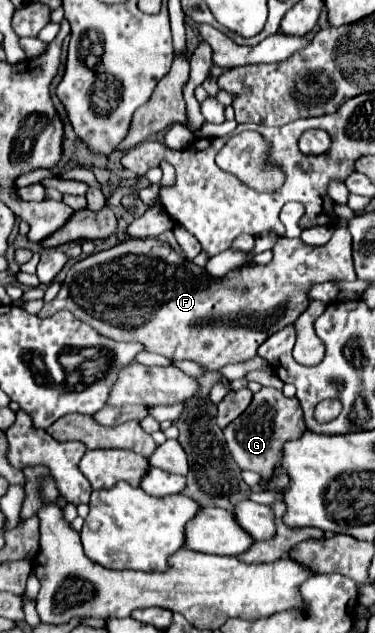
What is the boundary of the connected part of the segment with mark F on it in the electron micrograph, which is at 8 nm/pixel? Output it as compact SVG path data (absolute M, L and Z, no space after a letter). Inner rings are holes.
M337 226L335 232L333 232L333 238L325 244L325 246L319 246L319 248L311 248L311 246L305 246L299 238L279 238L275 248L273 248L273 260L267 264L267 266L243 266L241 270L235 270L233 274L225 274L223 278L213 278L209 276L209 272L205 268L199 268L197 264L185 260L183 256L179 256L167 242L161 242L157 238L145 238L145 240L129 240L129 242L119 242L117 246L109 248L109 250L103 250L103 252L97 252L97 254L91 254L89 258L73 264L61 284L61 290L59 294L51 300L51 302L45 302L39 316L41 318L47 318L47 316L53 316L57 310L69 310L73 312L79 320L87 322L89 326L93 326L101 336L105 338L111 338L115 342L139 342L145 346L145 350L149 352L155 352L155 354L161 354L165 358L171 358L171 360L191 360L191 362L197 362L203 370L219 370L221 366L227 366L227 364L237 364L237 362L245 362L249 358L253 358L257 354L257 348L275 332L279 332L281 328L293 324L309 306L311 298L309 298L309 290L311 286L315 284L323 284L323 282L331 282L331 280L347 280L347 282L353 282L355 280L355 272L353 272L353 256L351 256L351 236L349 236L349 230L347 226ZM125 258L131 258L133 260L133 266L135 268L145 268L145 272L141 274L127 274L125 272Z

